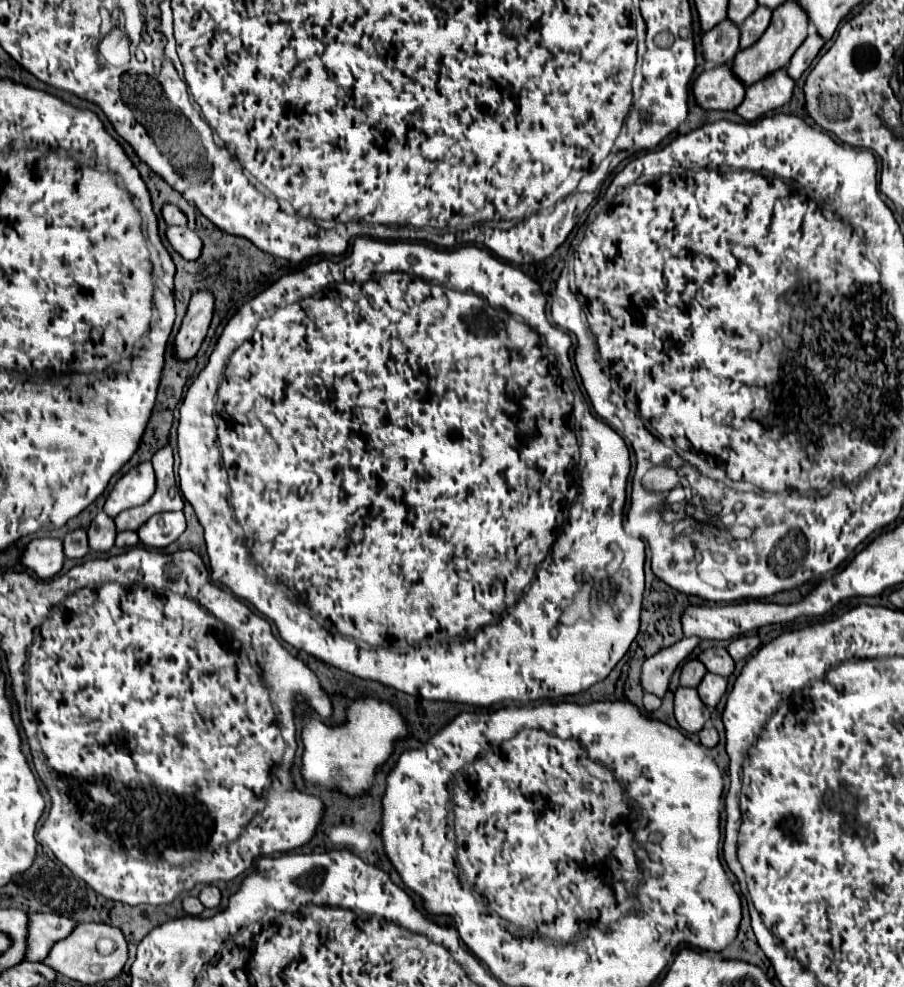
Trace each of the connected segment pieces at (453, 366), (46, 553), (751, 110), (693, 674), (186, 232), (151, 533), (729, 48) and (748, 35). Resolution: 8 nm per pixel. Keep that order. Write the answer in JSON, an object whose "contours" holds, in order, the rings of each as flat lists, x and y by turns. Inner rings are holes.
{"contours":[[[357,238,357,240,355,240,355,242,353,242,353,252,351,252,351,254,349,254,349,256,347,256,347,258,343,258,343,260,341,260,341,262,331,262,331,260,321,260,321,262,315,262,315,264,309,264,309,266,307,266,307,268,303,268,303,270,299,270,299,272,293,272,293,274,287,274,287,276,283,276,283,278,281,278,281,280,277,280,277,282,275,282,275,284,271,284,271,286,269,286,269,288,265,288,265,290,263,290,263,292,261,292,261,294,257,294,257,296,255,296,255,298,251,298,251,300,249,300,249,302,245,302,245,304,243,304,243,306,241,306,241,308,239,308,239,310,237,310,237,312,235,312,235,314,233,314,233,316,231,316,231,320,229,320,229,322,227,322,227,326,225,326,225,330,223,330,223,334,221,334,221,336,219,336,219,340,217,340,217,344,215,344,215,348,213,348,213,354,211,354,211,355,210,355,210,358,209,358,209,362,207,362,207,366,205,366,205,368,203,368,203,370,201,370,201,372,199,372,199,374,197,374,197,378,195,378,195,380,193,380,193,382,191,382,191,386,189,386,189,388,187,388,187,392,185,392,185,398,183,398,183,404,181,404,181,408,179,408,179,436,177,436,177,442,179,442,179,458,181,458,181,464,179,464,179,480,181,480,181,492,183,492,183,496,185,496,185,498,187,498,187,500,189,500,189,502,191,502,191,506,193,506,193,510,195,510,195,514,197,514,197,518,199,518,199,522,201,522,201,526,203,526,203,528,205,528,205,542,207,542,207,554,209,554,209,564,211,564,211,578,213,578,213,580,215,580,215,582,219,582,219,584,223,584,223,586,227,586,227,588,229,588,229,590,231,590,231,592,233,592,233,594,235,594,235,596,237,596,237,598,241,598,241,600,247,600,247,602,249,602,249,604,253,604,253,606,255,606,255,608,257,608,257,610,259,610,259,612,261,612,261,614,263,614,263,616,265,616,265,618,269,618,269,620,273,620,273,622,275,622,275,626,277,626,277,630,279,630,279,636,281,636,281,638,283,638,283,640,285,640,285,642,287,642,287,644,291,644,291,646,293,646,293,648,297,648,297,650,305,650,305,652,307,652,307,654,311,654,311,656,315,656,315,658,317,658,317,660,321,660,321,662,325,662,325,664,329,664,329,666,333,666,333,668,339,668,339,670,343,670,343,672,349,672,349,674,353,674,353,676,359,676,359,678,363,678,363,680,373,680,373,682,379,682,379,684,383,684,383,686,389,686,389,688,395,688,395,690,399,690,399,692,405,692,405,694,411,694,411,696,421,696,421,698,425,698,425,700,449,700,449,702,463,702,463,704,475,704,475,706,491,706,491,704,495,704,495,702,509,702,509,700,521,700,521,702,533,702,533,700,539,700,539,698,557,698,557,696,565,696,565,694,579,694,579,692,583,692,583,690,589,690,589,688,591,688,591,686,593,686,593,684,597,684,597,682,601,682,601,680,605,680,605,678,607,678,607,676,609,676,609,672,611,672,611,670,613,670,613,668,615,668,615,666,617,666,617,662,619,662,619,660,621,660,621,658,623,658,623,656,625,656,625,654,627,654,627,650,629,650,629,646,631,646,631,642,633,642,633,640,635,640,635,636,637,636,637,634,639,634,639,618,641,618,641,608,643,608,643,604,641,604,641,602,643,602,643,590,645,590,645,574,643,574,643,566,645,566,645,559,646,559,646,552,645,552,645,551,646,551,646,547,647,547,647,543,646,543,646,542,644,542,644,541,643,541,643,540,642,540,642,539,640,539,640,538,639,538,639,536,636,536,636,535,631,535,631,534,628,534,628,536,627,536,627,534,625,534,625,530,624,530,624,523,625,523,625,519,624,519,624,520,623,520,623,506,625,506,625,488,627,488,627,476,629,476,629,470,631,470,631,462,629,462,629,450,627,450,627,446,625,446,625,442,623,442,623,438,621,438,621,436,619,436,619,434,617,434,617,432,615,432,615,430,611,430,611,428,609,428,609,426,607,426,607,424,605,424,605,422,601,422,601,420,599,420,599,418,593,418,593,416,591,416,591,412,585,412,585,416,583,416,583,420,581,420,581,428,577,428,577,424,575,424,575,418,573,418,573,392,571,392,571,388,569,388,569,386,563,386,563,384,561,384,561,382,559,382,559,380,557,380,557,370,558,370,558,372,559,372,559,373,560,373,560,374,573,374,573,370,572,370,572,361,571,361,571,358,569,358,569,349,570,349,570,347,571,347,571,345,572,345,572,341,571,341,571,338,570,338,570,336,569,336,569,335,568,335,568,334,567,334,567,333,566,333,566,332,563,332,563,330,559,330,559,329,557,329,557,328,553,328,553,326,551,326,551,324,549,324,549,320,547,320,547,316,545,316,545,304,547,304,547,298,545,298,545,294,543,294,543,292,541,292,541,286,539,286,539,284,537,284,537,282,535,282,535,280,531,280,531,278,529,278,529,276,525,276,525,274,523,274,523,272,521,272,521,270,519,270,519,268,515,268,515,266,511,266,511,264,507,264,507,262,503,262,503,260,499,260,499,258,495,258,495,256,493,256,493,254,491,254,491,252,487,252,487,250,485,250,485,248,479,248,479,246,476,246,476,245,474,245,474,244,469,244,469,246,461,246,461,247,458,247,458,248,456,248,456,250,447,250,447,252,441,252,441,248,431,248,431,246,427,246,427,244,417,244,417,242,381,242,381,240,371,240,371,238],[473,296,479,296,479,298,483,298,483,300,487,300,487,304,491,304,491,306,473,306],[547,347,548,347,548,348,549,348,549,351,550,351,550,353,551,353,551,354,552,354,552,355,553,355,553,356,554,356,554,358,553,358,553,359,554,359,554,366,555,366,555,367,556,367,556,368,557,368,557,370,553,370,553,368,551,368,551,362,549,362,549,358,547,358,547,350,545,350,545,348,547,348],[545,556,547,556,547,582,545,582,545,580,543,580,543,582,539,582,539,580,533,580,533,576,535,576,535,572,537,572,537,568,539,568,539,564,541,564,541,562,543,562,543,560,545,560],[615,560,617,560,617,562,621,562,621,564,619,564,619,570,617,570,617,572,609,572,609,564,611,564,611,562,615,562],[577,572,581,572,581,574,585,574,585,578,587,578,587,576,591,576,591,578,593,578,593,588,595,588,595,592,597,592,597,594,599,594,599,606,597,606,597,610,595,610,595,618,599,618,599,620,589,620,589,622,583,622,583,620,579,620,579,622,577,622,577,624,573,624,573,626,565,626,565,624,561,624,561,622,559,622,559,616,561,616,561,614,563,614,563,610,565,610,565,608,567,608,567,602,571,602,571,600,573,600,573,596,575,596,575,592,577,592,577,582,575,582,575,574,577,574],[511,622,513,622,513,632,507,632,507,630,509,630,509,628,507,628,507,624,511,624],[487,626,491,626,491,632,481,632,481,630,483,630,483,628,487,628]],[[39,538,31,540,23,552,21,562,35,572,41,580,49,580,61,572,65,556,63,556,63,540,59,538]],[[785,68,775,70,763,80,751,84,745,92,745,100,739,104,737,114,745,120,757,120,775,108,781,108,791,100,795,82,787,76]],[[693,658,689,660,683,668,681,668,681,686,689,686,689,688,697,688,699,682,703,680,703,676,707,674,707,668,701,660]],[[169,226,167,238,173,244,173,248,185,258,185,260,197,260,203,250,203,242,195,232,187,226]],[[163,512,159,516,151,516,143,528,137,530,141,542,147,548,167,548,185,532,185,514,179,512]],[[723,20,715,28,705,32,701,44,707,62,711,64,729,62,739,52,739,26,731,24,731,20]],[[757,8,743,24,741,24,741,48,749,48,755,44,761,34,767,30,771,20,771,8]]]}

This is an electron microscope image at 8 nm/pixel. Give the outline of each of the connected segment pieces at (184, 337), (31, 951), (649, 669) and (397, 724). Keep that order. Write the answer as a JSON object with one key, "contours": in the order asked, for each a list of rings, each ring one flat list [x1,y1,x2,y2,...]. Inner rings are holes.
{"contours":[[[209,288,197,290,191,296,187,314,175,336,175,354,179,360,189,360,197,354,197,350,209,330,213,310,215,310,215,296]],[[35,912,29,914,29,944,27,944,27,958,31,962,41,962,47,958,47,950,63,940,67,932,77,926,71,918,59,914,43,914]],[[683,638,679,642,675,642,669,648,659,650,655,656,647,658,643,664,643,676,641,676,641,684,647,692,653,692,657,696,663,696,667,692,669,686,669,678,675,672,675,668,699,646,699,638]],[[359,698,347,710,345,726,325,726,319,718,307,716,303,720,303,768,301,774,305,784,319,784,339,788,349,796,367,794,373,772,383,764,399,738,407,736,407,724,387,702,375,698],[371,764,371,768,369,768]]]}

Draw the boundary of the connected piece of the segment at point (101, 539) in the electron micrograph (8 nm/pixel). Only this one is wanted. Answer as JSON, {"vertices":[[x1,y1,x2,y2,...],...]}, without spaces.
{"vertices":[[99,512,95,516,95,520,91,522,91,526,87,528,87,534,89,534,91,550,107,552,115,544,115,536,117,536,115,520,111,516,107,516,105,512]]}

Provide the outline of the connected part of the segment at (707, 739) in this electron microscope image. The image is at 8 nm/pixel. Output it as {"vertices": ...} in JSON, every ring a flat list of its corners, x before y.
{"vertices":[[707,724,707,726,699,732,699,740,701,740,701,744,703,744,705,748,713,748,713,746,719,742,719,734,717,734,717,730,715,730,711,724]]}

